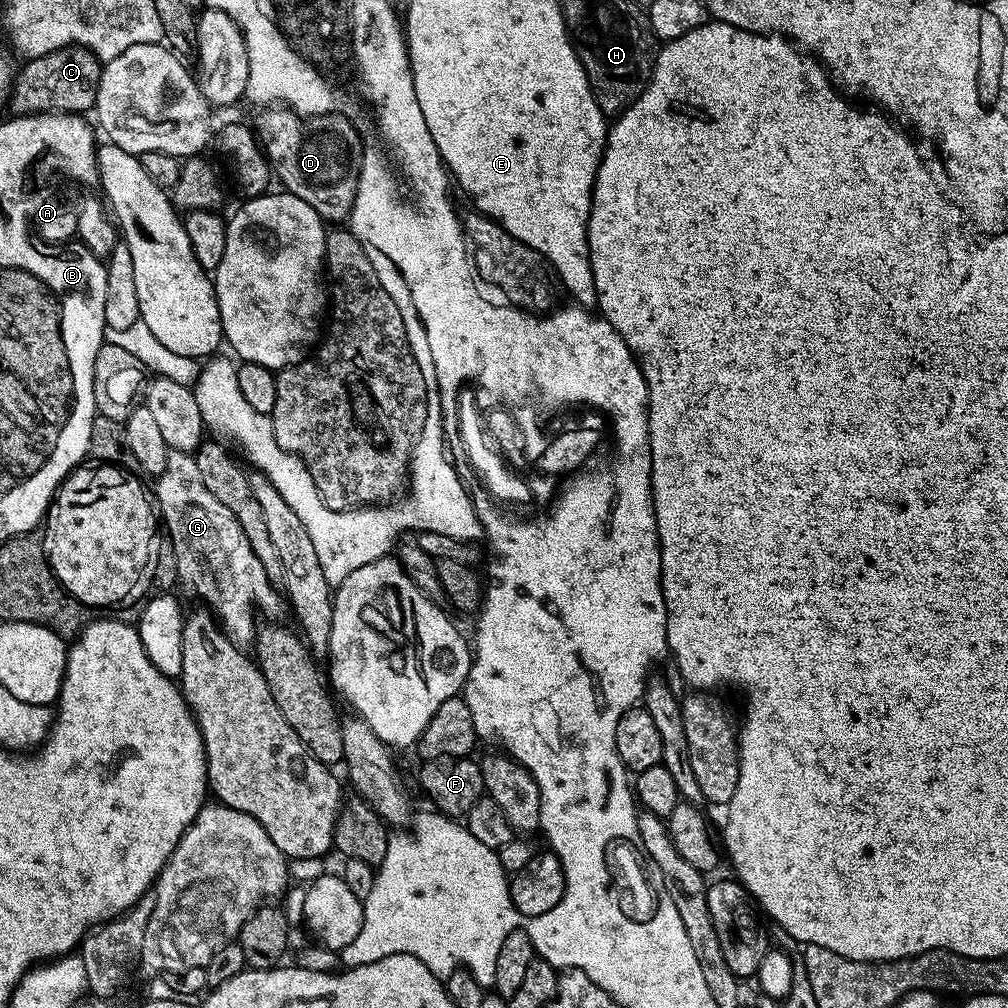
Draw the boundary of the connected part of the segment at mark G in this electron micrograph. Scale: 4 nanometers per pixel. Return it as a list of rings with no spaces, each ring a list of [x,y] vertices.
[[[169,451],[165,470],[155,484],[154,500],[166,529],[167,543],[168,540],[172,543],[169,545],[176,559],[179,583],[193,588],[209,604],[205,605],[214,613],[233,644],[251,645],[258,627],[252,603],[261,600],[264,604],[272,604],[276,600],[276,592],[246,534],[242,534],[238,518],[234,518],[234,514],[230,514],[230,510],[226,510],[226,506],[222,506],[206,486],[202,486],[195,455]]]

